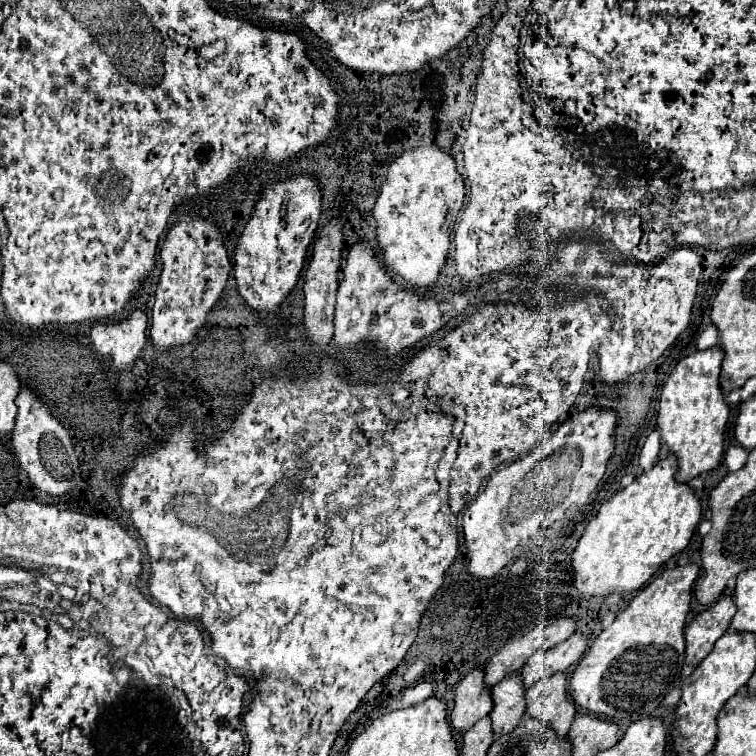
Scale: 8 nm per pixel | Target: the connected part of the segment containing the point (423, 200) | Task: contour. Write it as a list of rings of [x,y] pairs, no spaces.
[[[421,146],[403,152],[389,166],[385,184],[381,187],[381,194],[373,208],[373,218],[377,222],[377,242],[387,268],[419,290],[433,288],[439,280],[441,268],[445,266],[447,252],[451,246],[451,228],[455,226],[455,218],[463,208],[463,200],[465,184],[455,168],[455,160],[447,152],[439,150],[437,146]]]

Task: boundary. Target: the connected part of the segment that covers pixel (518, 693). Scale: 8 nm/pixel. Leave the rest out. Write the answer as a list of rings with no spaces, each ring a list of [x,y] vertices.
[[[513,672],[493,686],[493,710],[489,712],[493,720],[493,734],[509,734],[527,710],[527,688],[521,682],[521,674]]]

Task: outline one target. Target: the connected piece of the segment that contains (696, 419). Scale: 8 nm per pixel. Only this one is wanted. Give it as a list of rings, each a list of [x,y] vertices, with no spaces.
[[[719,346],[695,350],[677,362],[675,370],[663,384],[657,426],[671,454],[675,454],[679,460],[679,482],[689,482],[691,478],[717,468],[723,458],[725,428],[731,416],[731,408],[725,402],[725,394],[721,392],[719,384],[721,362],[723,350]]]

